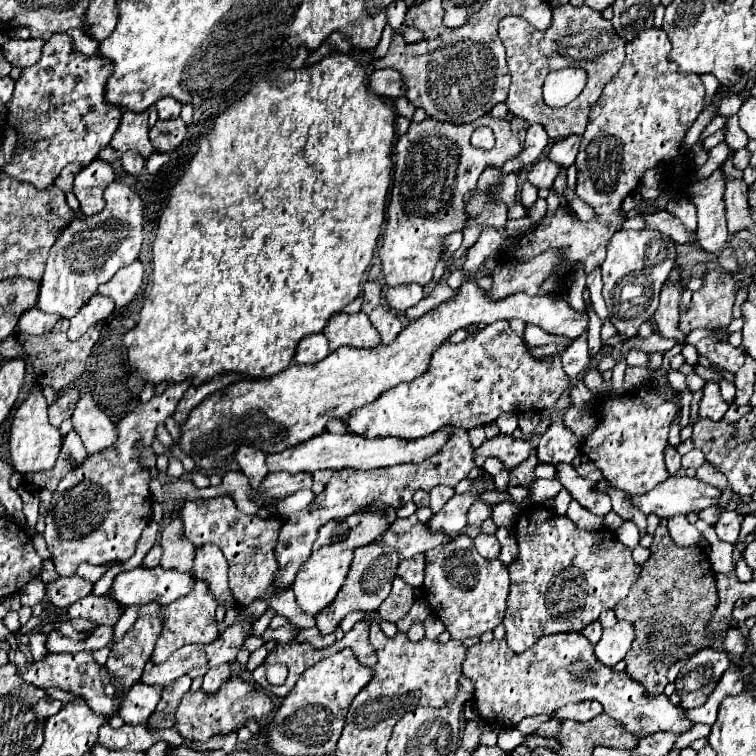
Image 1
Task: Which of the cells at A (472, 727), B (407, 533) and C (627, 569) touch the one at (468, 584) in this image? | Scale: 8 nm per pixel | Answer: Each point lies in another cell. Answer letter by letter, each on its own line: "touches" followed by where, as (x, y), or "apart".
A: apart
B: touches (438, 546)
C: touches (508, 592)

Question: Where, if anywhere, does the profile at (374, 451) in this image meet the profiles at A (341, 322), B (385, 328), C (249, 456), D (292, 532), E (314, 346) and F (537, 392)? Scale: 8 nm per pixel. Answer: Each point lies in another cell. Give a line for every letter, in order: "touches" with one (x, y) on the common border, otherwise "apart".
A: apart
B: apart
C: touches (266, 464)
D: touches (399, 463)
E: apart
F: touches (401, 437)

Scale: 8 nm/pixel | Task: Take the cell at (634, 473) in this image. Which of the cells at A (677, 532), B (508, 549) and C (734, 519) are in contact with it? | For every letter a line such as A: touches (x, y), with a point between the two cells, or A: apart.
A: apart
B: apart
C: apart

